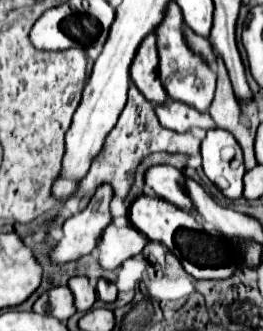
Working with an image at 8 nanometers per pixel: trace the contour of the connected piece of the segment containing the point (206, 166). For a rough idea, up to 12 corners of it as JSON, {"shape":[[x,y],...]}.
{"shape":[[223,129],[201,143],[203,171],[233,201],[243,197],[243,153]]}

